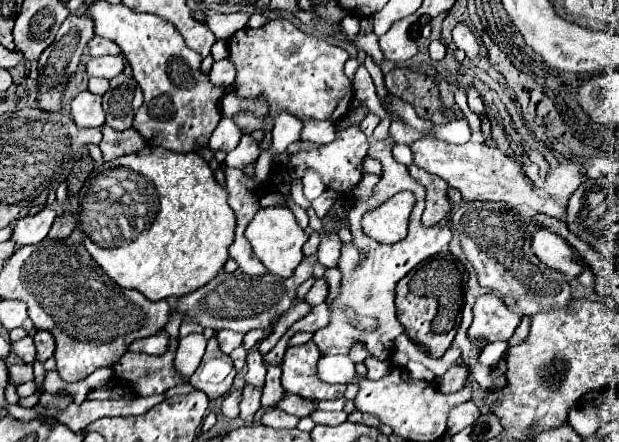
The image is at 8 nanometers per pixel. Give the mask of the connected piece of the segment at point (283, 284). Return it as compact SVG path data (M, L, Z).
M309 255L301 261L297 271L289 279L277 277L273 273L265 273L261 277L249 277L243 271L225 273L221 271L211 283L205 287L177 299L177 313L183 317L183 321L197 321L201 327L211 329L233 329L241 333L249 333L253 329L273 329L273 325L291 309L297 305L297 287L313 277L313 265L317 261L317 255Z

